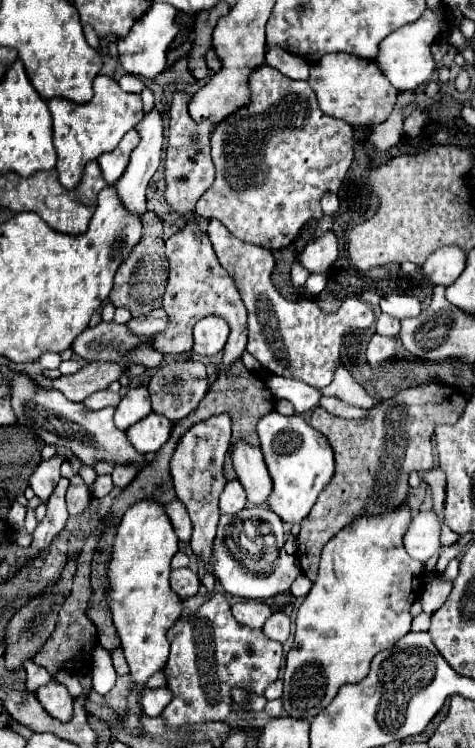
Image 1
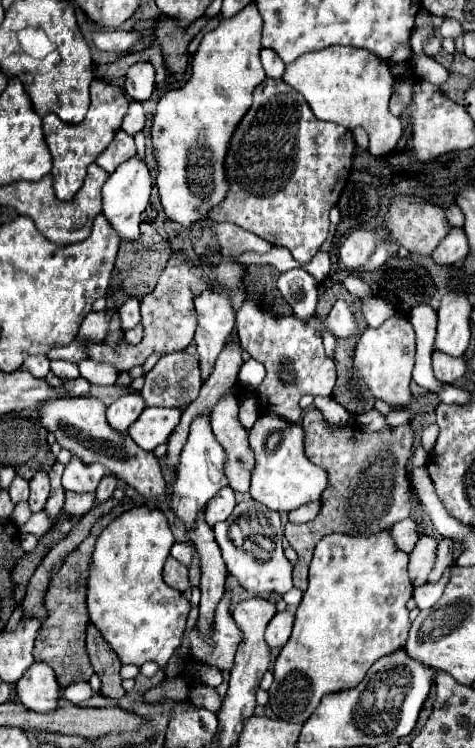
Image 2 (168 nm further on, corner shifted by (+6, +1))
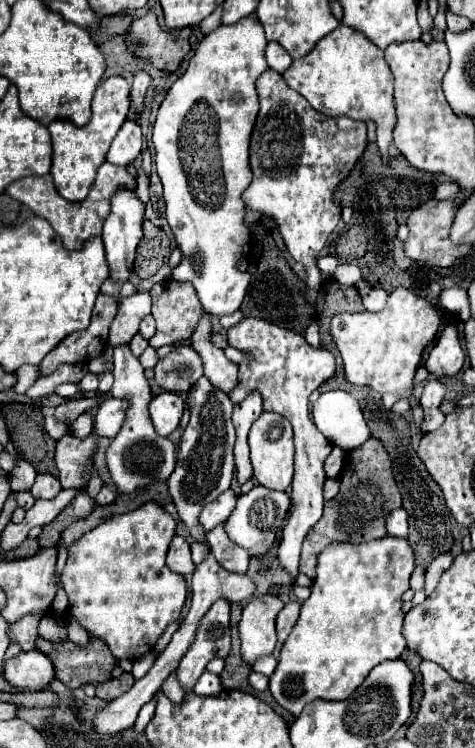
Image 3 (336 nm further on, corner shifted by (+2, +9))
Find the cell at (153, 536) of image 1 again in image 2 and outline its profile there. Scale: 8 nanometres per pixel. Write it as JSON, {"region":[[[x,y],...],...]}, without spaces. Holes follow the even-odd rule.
{"region":[[[136,506],[114,518],[98,536],[88,572],[88,614],[122,664],[156,662],[166,670],[182,642],[190,602],[162,580],[162,566],[174,544],[172,530],[160,510]]]}

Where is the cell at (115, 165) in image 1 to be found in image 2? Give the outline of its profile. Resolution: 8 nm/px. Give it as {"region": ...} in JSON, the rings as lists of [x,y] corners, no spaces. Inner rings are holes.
{"region":[[[120,130],[114,140],[110,142],[110,146],[96,158],[96,164],[102,166],[108,174],[114,172],[118,168],[118,164],[122,164],[124,160],[132,158],[136,154],[136,146],[134,146],[134,138],[130,134],[126,134],[124,130]]]}

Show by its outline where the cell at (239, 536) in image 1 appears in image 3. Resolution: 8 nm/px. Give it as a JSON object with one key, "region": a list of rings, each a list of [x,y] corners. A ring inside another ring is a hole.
{"region":[[[254,486],[252,492],[238,496],[238,504],[230,514],[230,518],[226,520],[226,532],[232,538],[232,542],[248,550],[252,556],[264,556],[276,542],[274,534],[282,518],[286,516],[288,508],[290,508],[290,496],[286,492],[274,492],[264,486]]]}

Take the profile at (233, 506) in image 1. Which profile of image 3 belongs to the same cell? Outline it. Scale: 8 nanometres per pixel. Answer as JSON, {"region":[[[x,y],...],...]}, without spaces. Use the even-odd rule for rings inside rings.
{"region":[[[226,490],[224,494],[220,494],[220,498],[216,498],[214,502],[210,502],[208,506],[202,508],[198,522],[202,524],[204,530],[212,530],[214,526],[228,520],[234,506],[236,506],[236,494],[232,490]]]}

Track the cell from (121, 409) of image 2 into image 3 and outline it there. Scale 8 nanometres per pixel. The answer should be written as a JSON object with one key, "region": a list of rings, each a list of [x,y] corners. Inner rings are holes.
{"region":[[[108,398],[106,402],[102,402],[94,414],[96,434],[104,438],[114,438],[122,428],[126,408],[128,408],[128,402],[120,398]]]}

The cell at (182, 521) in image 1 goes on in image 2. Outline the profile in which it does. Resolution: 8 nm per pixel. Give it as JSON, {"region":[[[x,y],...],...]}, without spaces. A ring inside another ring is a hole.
{"region":[[[58,398],[58,402],[48,400],[36,408],[36,418],[40,418],[40,426],[44,430],[54,432],[58,444],[70,450],[72,456],[78,456],[84,464],[100,462],[108,472],[124,480],[128,486],[138,490],[146,502],[160,508],[162,502],[168,502],[168,484],[164,482],[162,468],[158,458],[152,452],[142,450],[128,432],[116,432],[106,422],[106,406],[100,398]]]}

